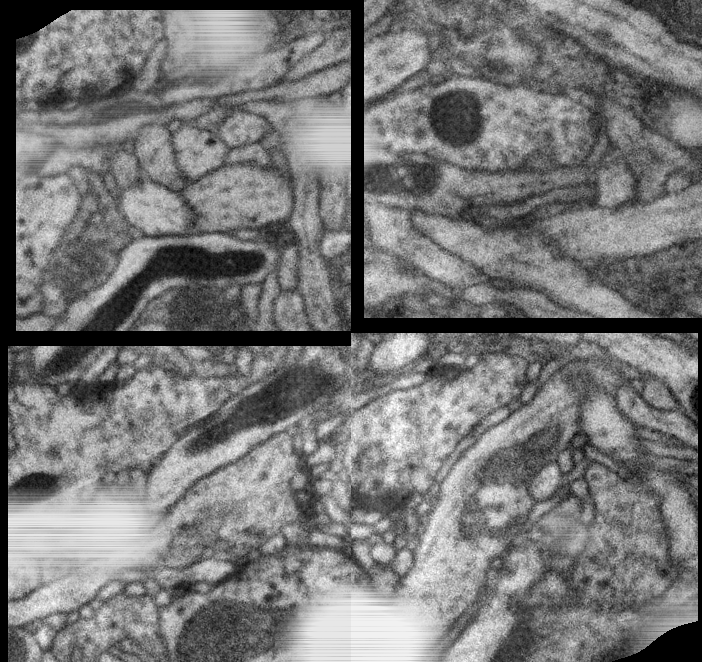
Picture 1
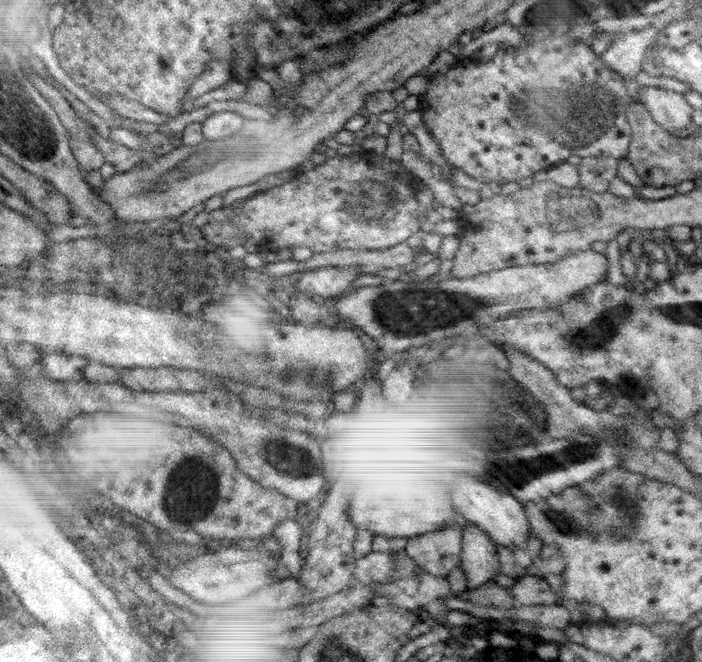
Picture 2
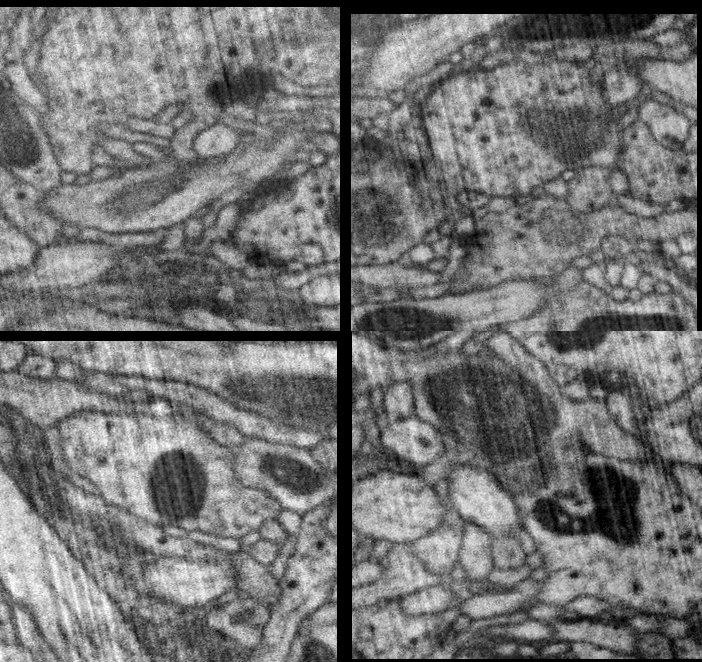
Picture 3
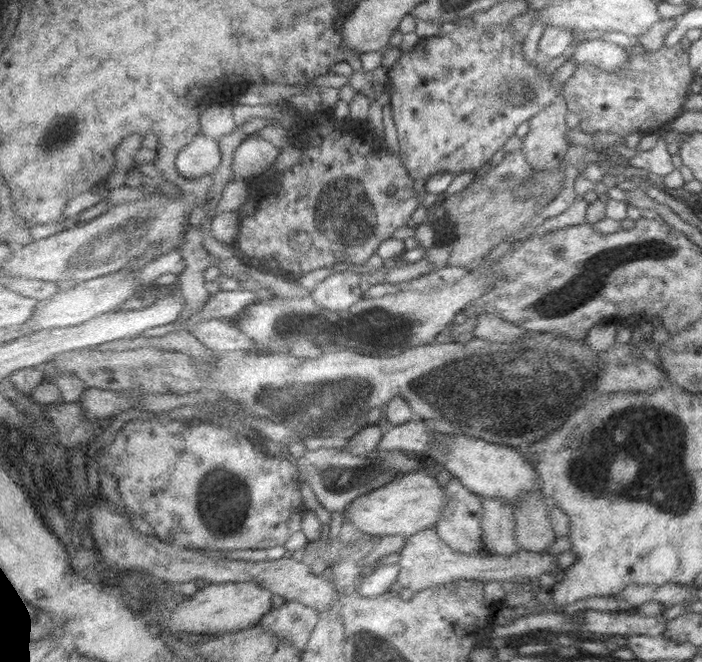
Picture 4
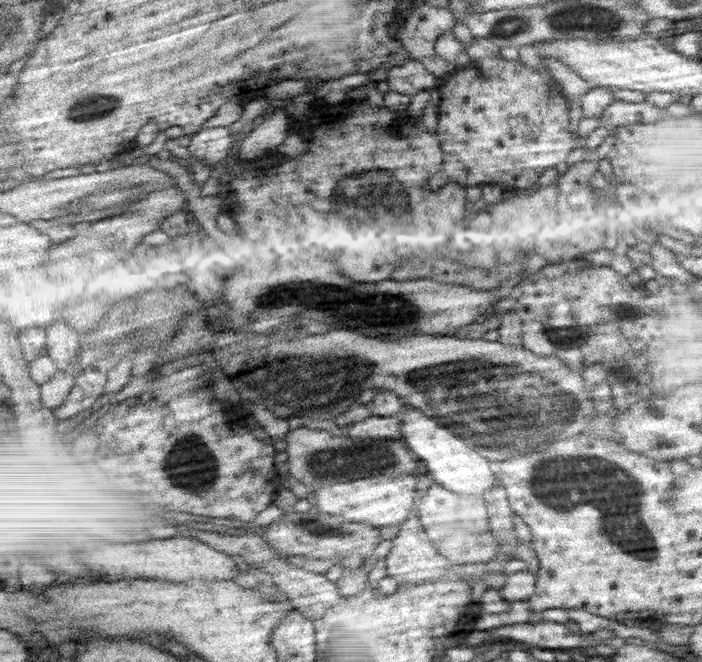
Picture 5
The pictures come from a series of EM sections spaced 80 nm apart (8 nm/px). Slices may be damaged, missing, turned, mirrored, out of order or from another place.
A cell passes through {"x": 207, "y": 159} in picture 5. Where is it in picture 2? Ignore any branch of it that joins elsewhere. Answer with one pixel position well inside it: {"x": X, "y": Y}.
{"x": 221, "y": 125}

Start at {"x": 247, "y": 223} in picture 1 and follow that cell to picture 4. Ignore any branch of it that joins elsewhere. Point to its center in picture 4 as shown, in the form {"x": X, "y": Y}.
{"x": 412, "y": 505}

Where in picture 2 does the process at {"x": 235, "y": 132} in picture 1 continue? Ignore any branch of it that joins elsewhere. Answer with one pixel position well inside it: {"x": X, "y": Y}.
{"x": 373, "y": 568}

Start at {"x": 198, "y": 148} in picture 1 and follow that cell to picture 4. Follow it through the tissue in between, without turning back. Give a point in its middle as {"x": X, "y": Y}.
{"x": 460, "y": 526}

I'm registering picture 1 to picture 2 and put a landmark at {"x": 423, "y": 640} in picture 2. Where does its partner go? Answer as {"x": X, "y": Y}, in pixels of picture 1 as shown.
{"x": 184, "y": 67}

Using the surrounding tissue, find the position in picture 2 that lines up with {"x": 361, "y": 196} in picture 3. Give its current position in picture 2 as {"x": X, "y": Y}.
{"x": 365, "y": 183}

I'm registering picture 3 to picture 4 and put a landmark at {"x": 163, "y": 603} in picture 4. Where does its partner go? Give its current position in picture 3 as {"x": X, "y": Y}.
{"x": 105, "y": 560}

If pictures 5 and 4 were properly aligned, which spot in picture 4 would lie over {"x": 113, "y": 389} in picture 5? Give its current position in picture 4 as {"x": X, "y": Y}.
{"x": 123, "y": 406}

